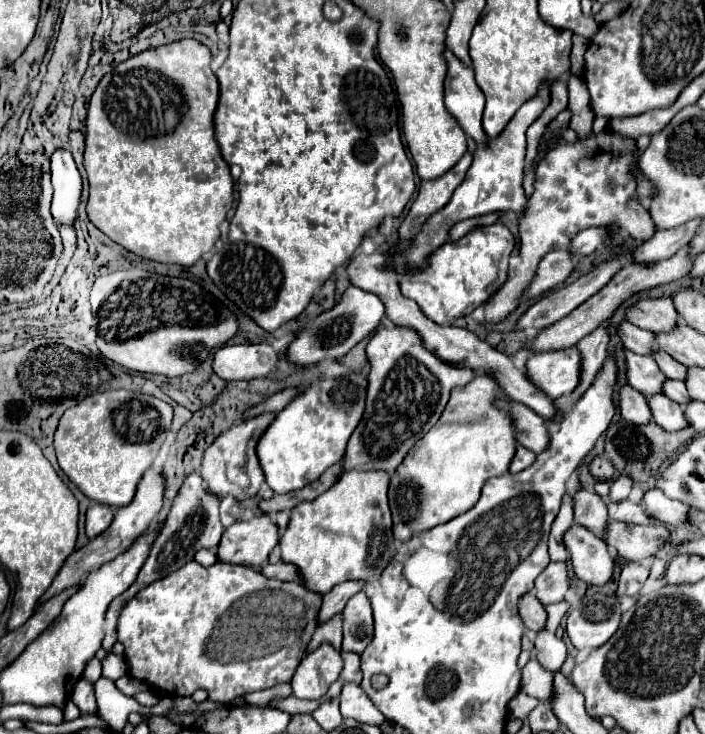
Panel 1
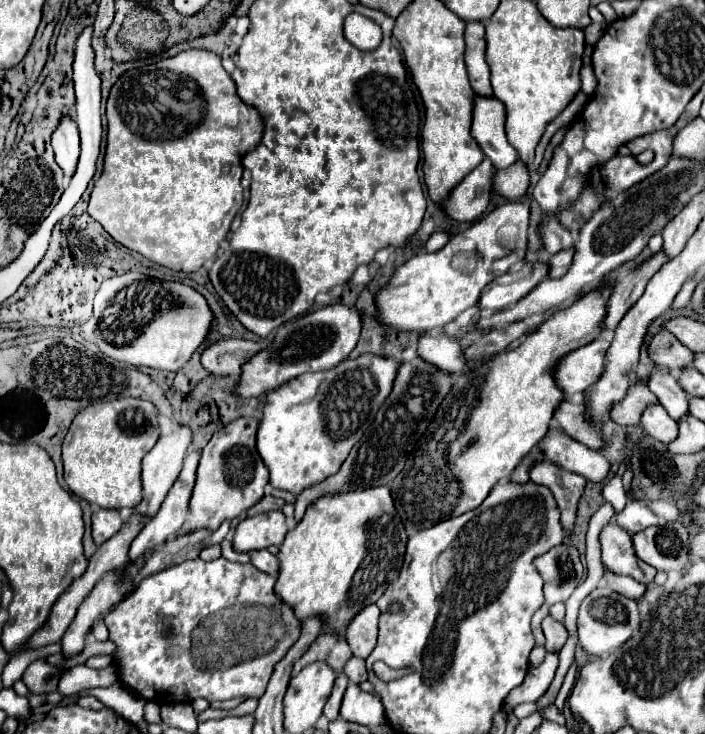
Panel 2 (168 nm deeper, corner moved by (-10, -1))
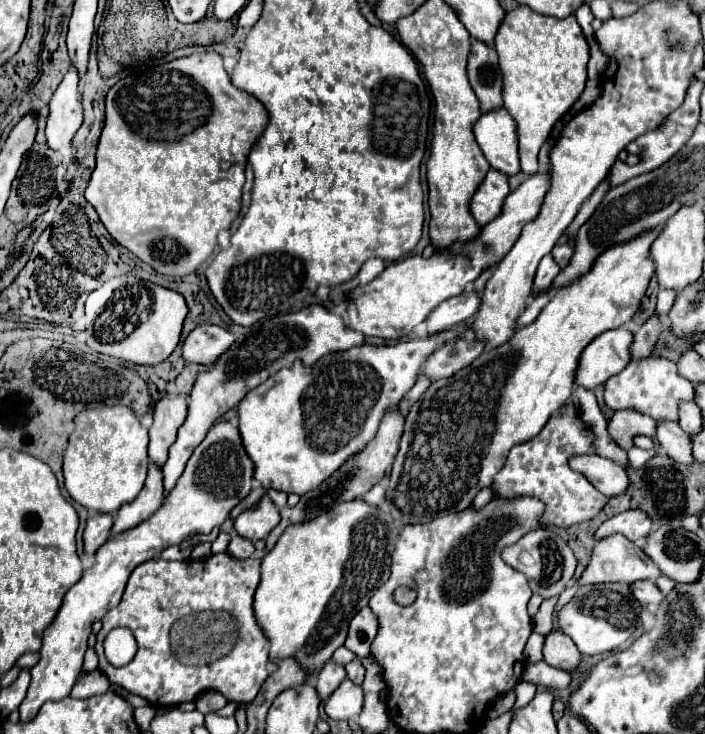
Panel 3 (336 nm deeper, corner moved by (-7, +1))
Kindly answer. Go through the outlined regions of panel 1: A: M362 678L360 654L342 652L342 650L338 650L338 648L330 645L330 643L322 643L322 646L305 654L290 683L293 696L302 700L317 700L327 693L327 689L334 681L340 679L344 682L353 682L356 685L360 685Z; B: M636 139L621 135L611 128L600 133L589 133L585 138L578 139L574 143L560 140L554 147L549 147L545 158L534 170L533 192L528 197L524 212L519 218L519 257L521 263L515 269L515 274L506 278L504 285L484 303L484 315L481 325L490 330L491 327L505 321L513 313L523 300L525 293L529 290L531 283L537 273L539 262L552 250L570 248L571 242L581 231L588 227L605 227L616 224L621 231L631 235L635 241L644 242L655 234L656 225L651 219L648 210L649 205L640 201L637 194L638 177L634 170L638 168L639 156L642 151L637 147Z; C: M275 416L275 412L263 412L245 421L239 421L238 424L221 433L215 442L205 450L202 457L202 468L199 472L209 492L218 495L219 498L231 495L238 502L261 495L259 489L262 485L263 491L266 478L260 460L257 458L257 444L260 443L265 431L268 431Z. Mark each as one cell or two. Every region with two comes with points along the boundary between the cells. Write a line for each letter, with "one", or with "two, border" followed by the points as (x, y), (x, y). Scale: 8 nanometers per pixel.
A: two, border (342, 652), (343, 666), (339, 674), (340, 678)
B: one
C: one

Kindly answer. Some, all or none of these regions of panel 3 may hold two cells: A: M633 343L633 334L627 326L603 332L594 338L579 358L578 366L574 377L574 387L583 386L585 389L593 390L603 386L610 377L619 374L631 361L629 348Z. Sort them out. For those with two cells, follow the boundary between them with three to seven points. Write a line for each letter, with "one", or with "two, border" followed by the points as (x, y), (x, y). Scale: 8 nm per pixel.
A: one

